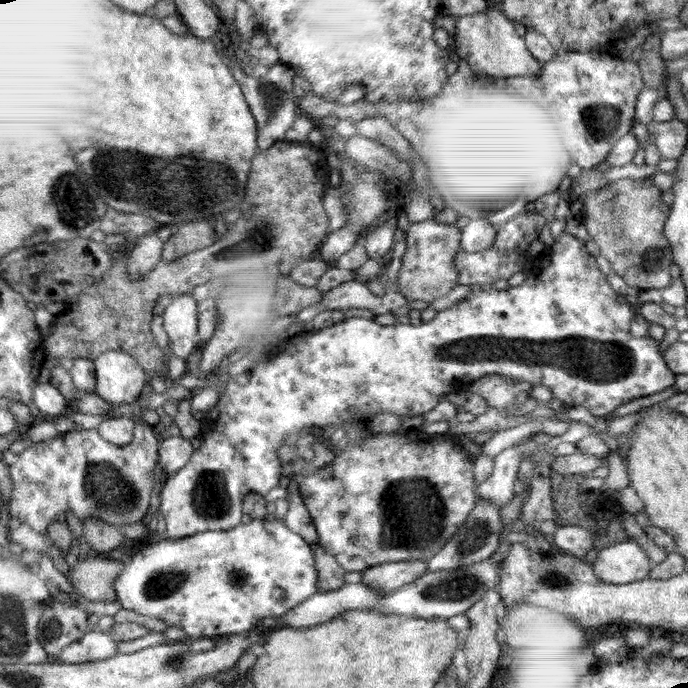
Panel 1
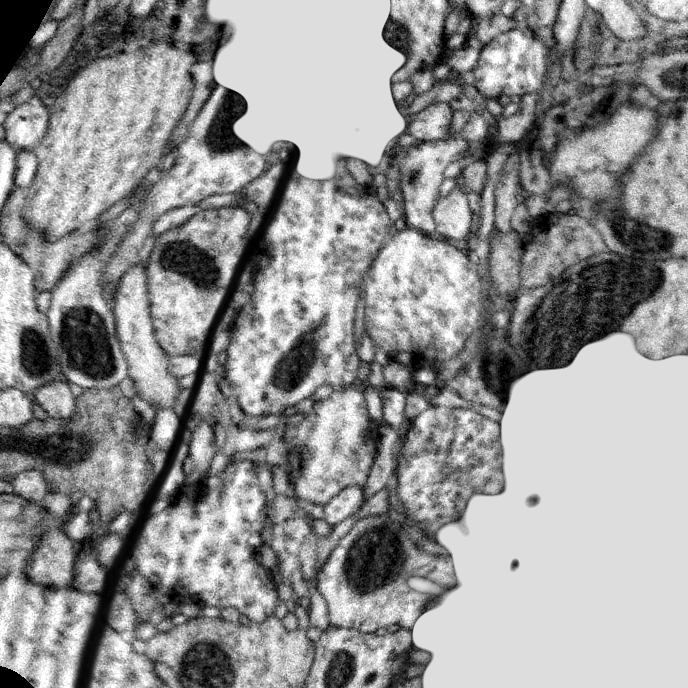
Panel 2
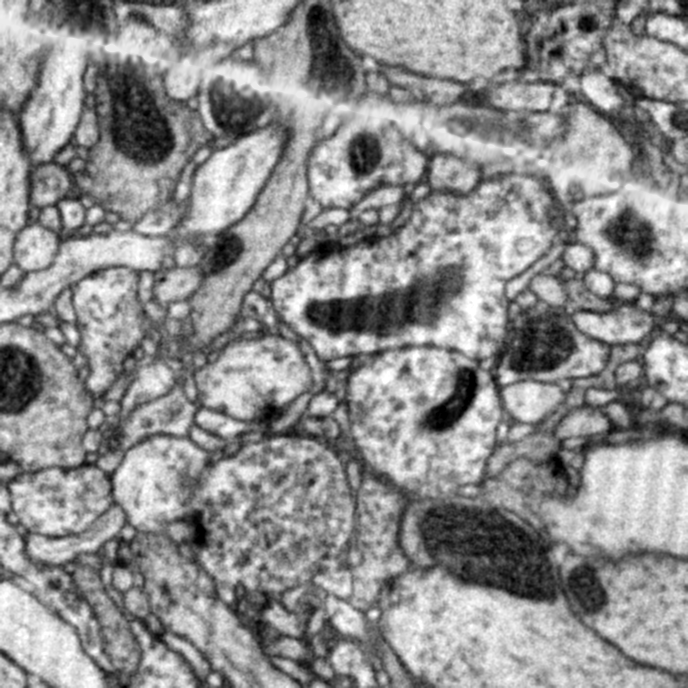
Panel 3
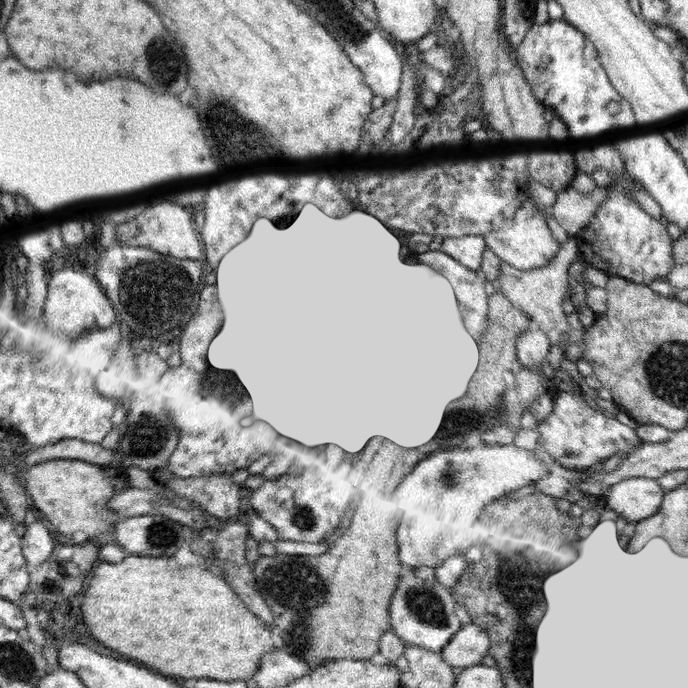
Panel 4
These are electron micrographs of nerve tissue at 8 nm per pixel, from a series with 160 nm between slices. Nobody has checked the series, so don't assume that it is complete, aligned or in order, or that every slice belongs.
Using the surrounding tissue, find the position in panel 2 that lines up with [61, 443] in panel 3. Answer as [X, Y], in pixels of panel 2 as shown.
[289, 659]

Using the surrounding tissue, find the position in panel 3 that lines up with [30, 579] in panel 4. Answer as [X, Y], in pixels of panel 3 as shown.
[590, 38]

